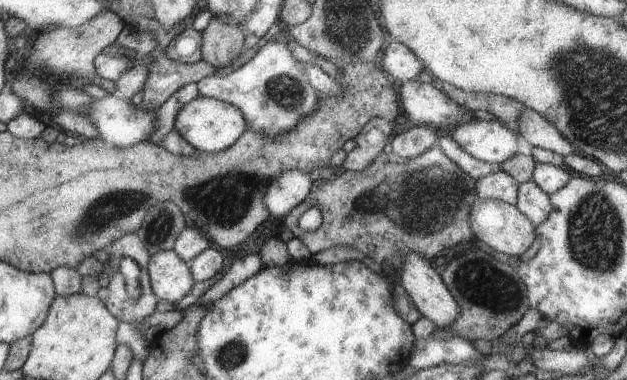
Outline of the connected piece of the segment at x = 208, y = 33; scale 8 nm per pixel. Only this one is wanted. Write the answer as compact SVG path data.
M216 16L202 32L202 60L217 69L228 66L243 52L243 32L234 22L221 22Z

